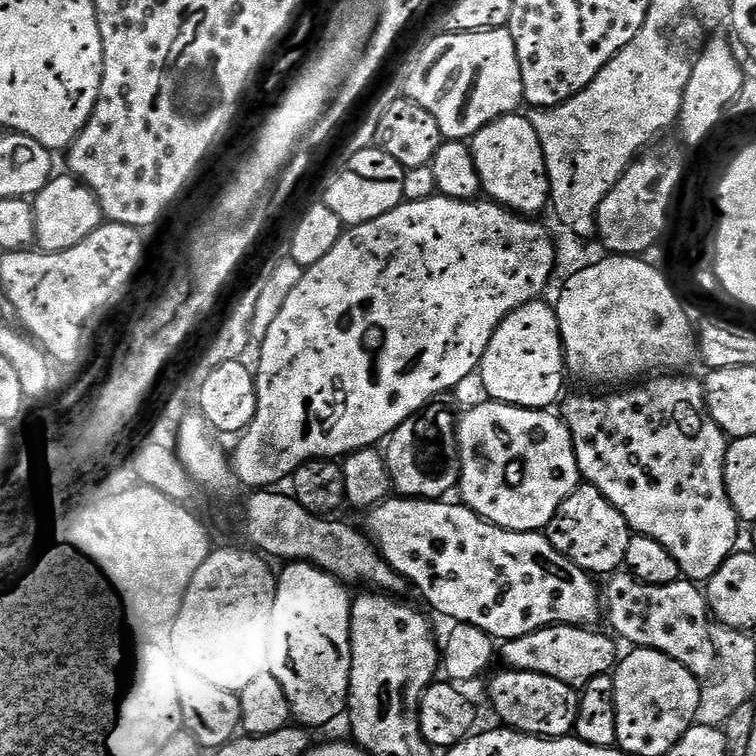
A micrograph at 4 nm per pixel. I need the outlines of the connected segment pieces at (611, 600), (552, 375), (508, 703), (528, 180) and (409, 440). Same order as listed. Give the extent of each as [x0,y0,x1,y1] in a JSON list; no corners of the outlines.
[[602,570,722,682],[478,298,566,410],[488,671,580,738],[470,115,552,218],[384,402,460,500]]

